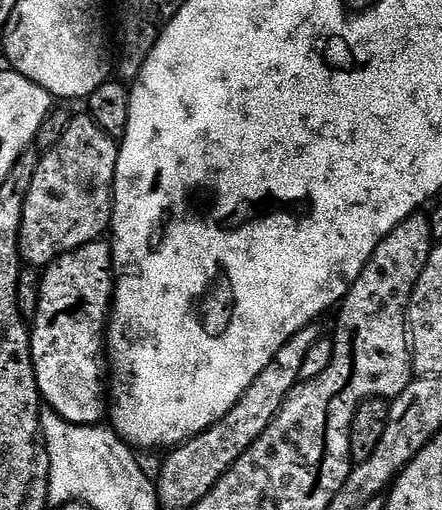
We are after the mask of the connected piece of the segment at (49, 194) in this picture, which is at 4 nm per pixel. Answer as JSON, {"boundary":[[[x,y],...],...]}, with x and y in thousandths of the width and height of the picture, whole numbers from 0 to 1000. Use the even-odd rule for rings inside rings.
{"boundary":[[[188,225],[156,239],[136,282],[93,304],[68,357],[45,437],[45,506],[61,524],[106,527],[133,502],[229,469],[253,437],[253,367],[271,292],[206,225]]]}

